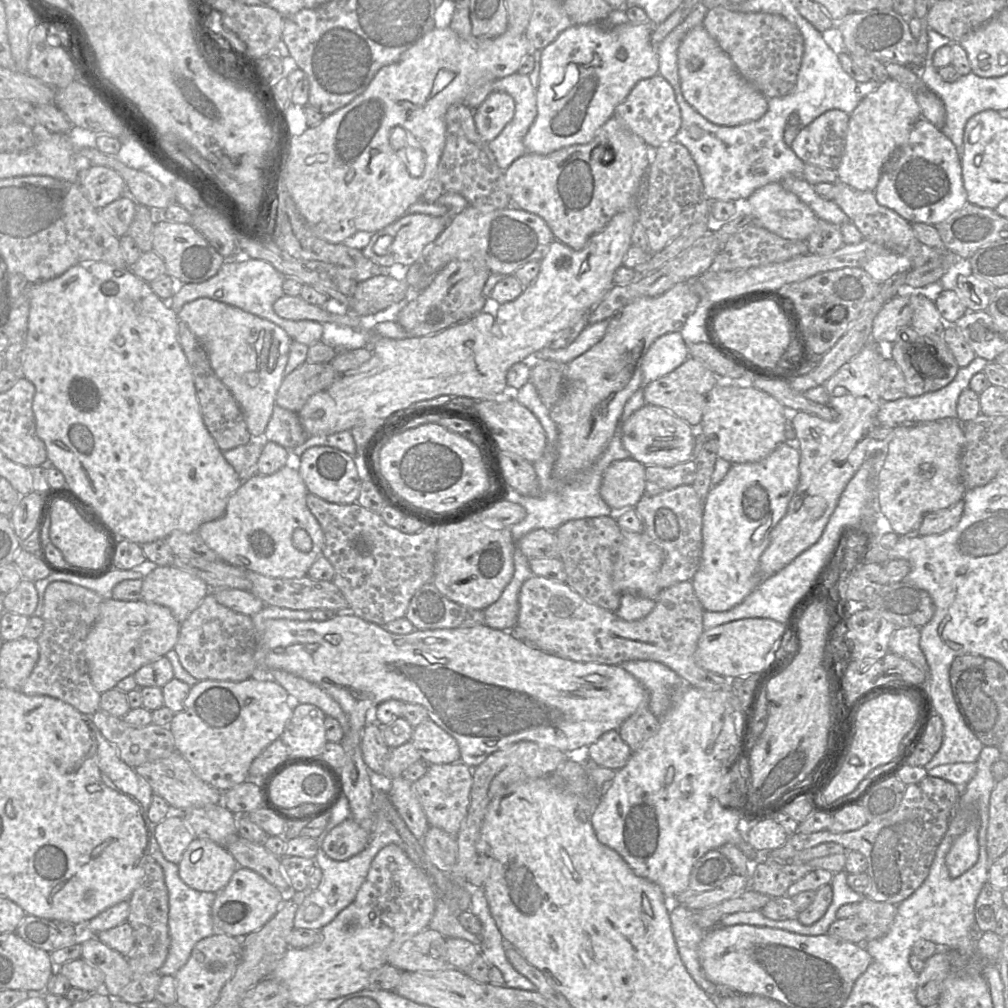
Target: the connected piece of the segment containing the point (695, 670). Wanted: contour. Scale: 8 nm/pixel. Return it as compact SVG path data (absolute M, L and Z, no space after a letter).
M539 576L527 579L519 592L519 611L515 627L510 631L516 639L523 640L542 651L576 662L594 662L620 665L631 660L651 660L664 664L677 673L688 685L705 691L732 689L731 679L700 667L695 661L698 640L704 631L704 609L697 599L691 581L679 582L660 591L655 607L644 618L625 621L616 613L590 603L565 582L549 580Z

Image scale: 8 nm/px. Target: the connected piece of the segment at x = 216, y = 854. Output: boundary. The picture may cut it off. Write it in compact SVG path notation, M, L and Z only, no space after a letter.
M196 837L177 865L179 876L188 886L213 893L221 891L238 868L235 858L225 847Z

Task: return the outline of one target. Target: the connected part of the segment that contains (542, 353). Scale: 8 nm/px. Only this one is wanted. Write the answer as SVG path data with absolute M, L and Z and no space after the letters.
M609 320L599 321L593 324L588 324L576 339L567 347L552 350L544 347L538 351L531 360L544 361L551 360L560 364L567 364L588 351L591 347L597 344L605 335Z

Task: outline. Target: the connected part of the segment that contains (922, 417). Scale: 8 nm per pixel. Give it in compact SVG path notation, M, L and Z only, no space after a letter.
M977 357L966 367L960 368L957 375L947 386L928 392L917 397L903 397L894 401L882 402L877 413L877 423L889 428L896 428L902 423L917 423L923 421L935 421L943 418L957 418L957 403L961 393L969 388L971 378L983 372L989 362Z

